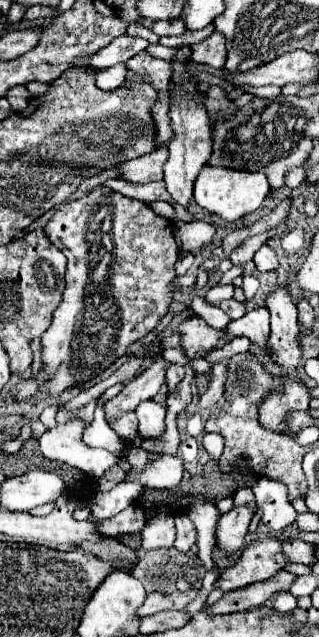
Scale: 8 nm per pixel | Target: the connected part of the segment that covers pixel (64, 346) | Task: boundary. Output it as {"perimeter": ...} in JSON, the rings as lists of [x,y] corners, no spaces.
{"perimeter":[[[97,186],[85,198],[63,204],[47,222],[45,234],[67,256],[67,286],[63,290],[63,300],[55,310],[51,328],[47,328],[47,332],[41,336],[43,368],[51,376],[45,392],[59,394],[73,384],[95,378],[119,356],[123,356],[131,342],[143,338],[157,326],[173,300],[173,288],[169,284],[175,278],[173,266],[179,256],[179,246],[175,242],[171,220],[167,222],[155,212],[153,220],[147,220],[145,202],[127,198],[109,186]]]}

